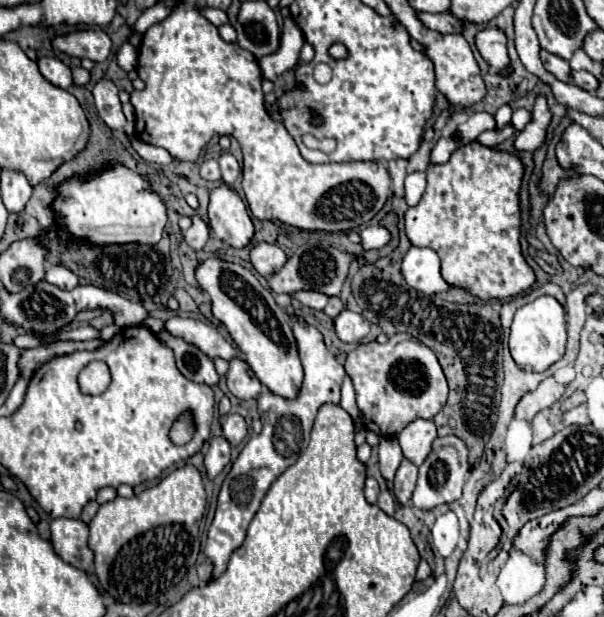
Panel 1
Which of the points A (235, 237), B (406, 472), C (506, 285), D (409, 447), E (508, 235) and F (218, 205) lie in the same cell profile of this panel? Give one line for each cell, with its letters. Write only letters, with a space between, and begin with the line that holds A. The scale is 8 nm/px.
A F
B
C E
D

